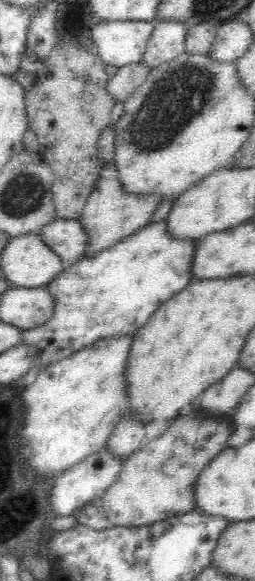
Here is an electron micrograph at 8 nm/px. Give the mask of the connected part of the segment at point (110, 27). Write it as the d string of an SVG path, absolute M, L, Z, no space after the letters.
M102 20L91 30L92 40L104 63L120 68L128 63L142 61L155 24L144 20Z

